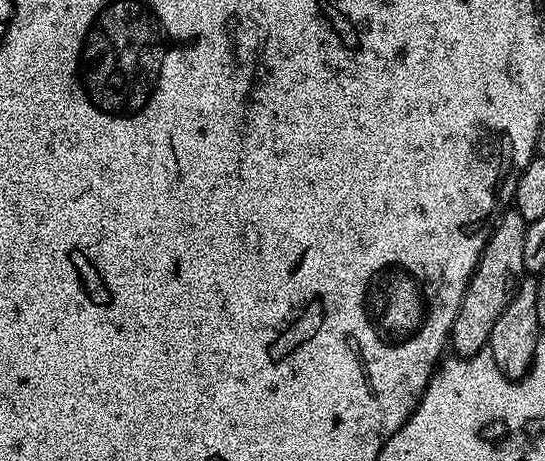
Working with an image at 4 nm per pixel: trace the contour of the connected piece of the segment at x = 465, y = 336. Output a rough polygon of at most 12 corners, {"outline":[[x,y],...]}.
{"outline":[[514,209],[489,230],[450,347],[485,350],[516,296],[529,223]]}

